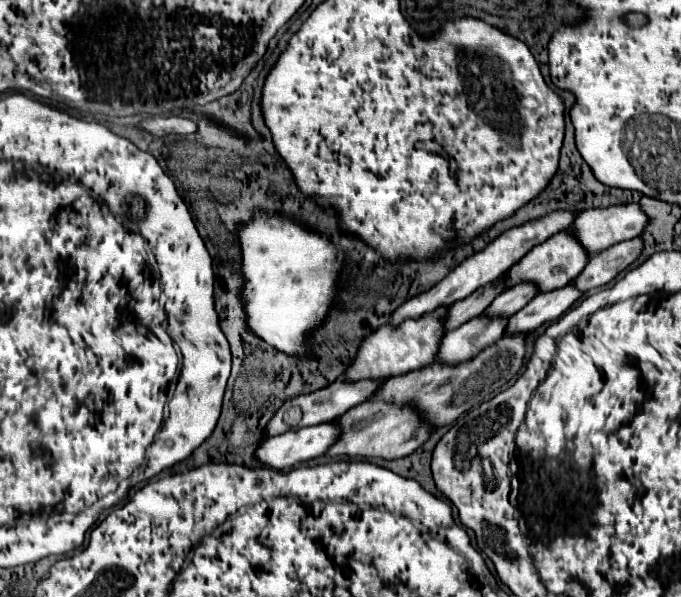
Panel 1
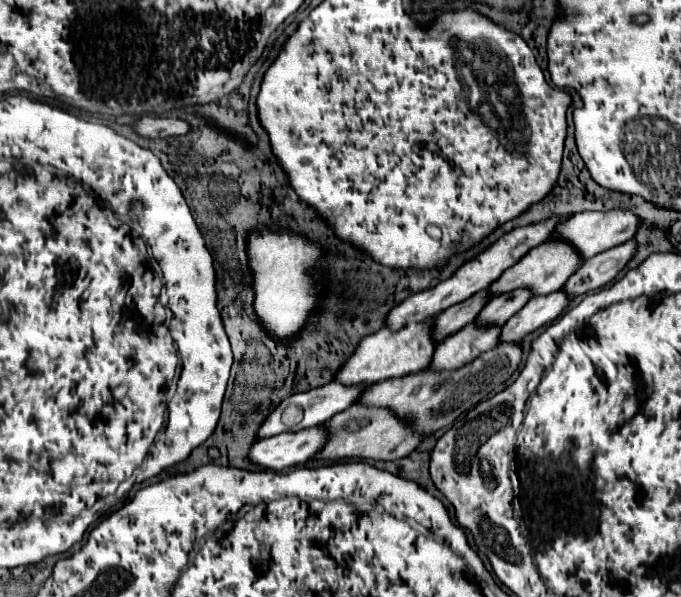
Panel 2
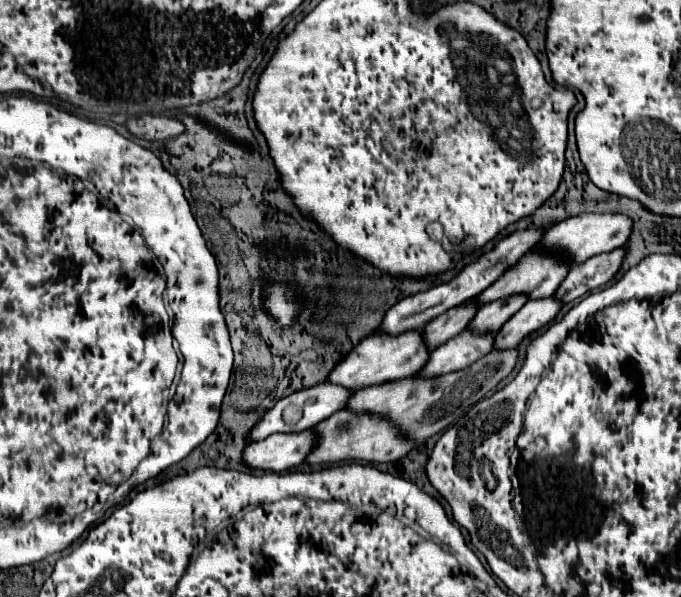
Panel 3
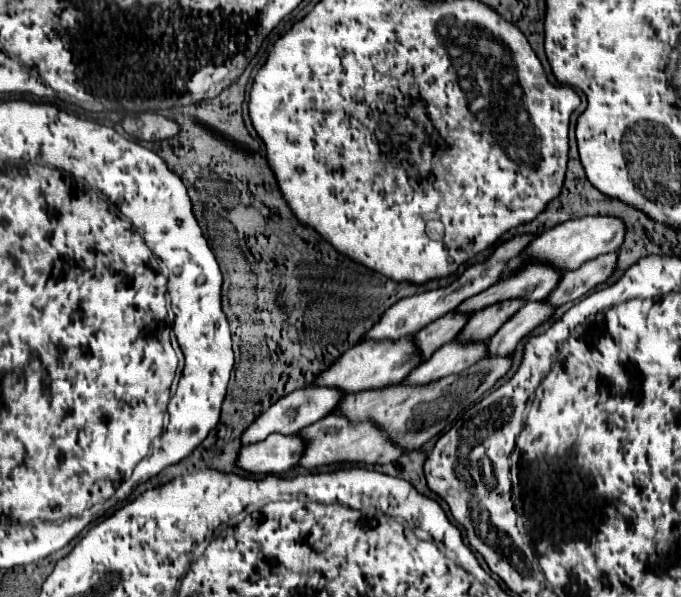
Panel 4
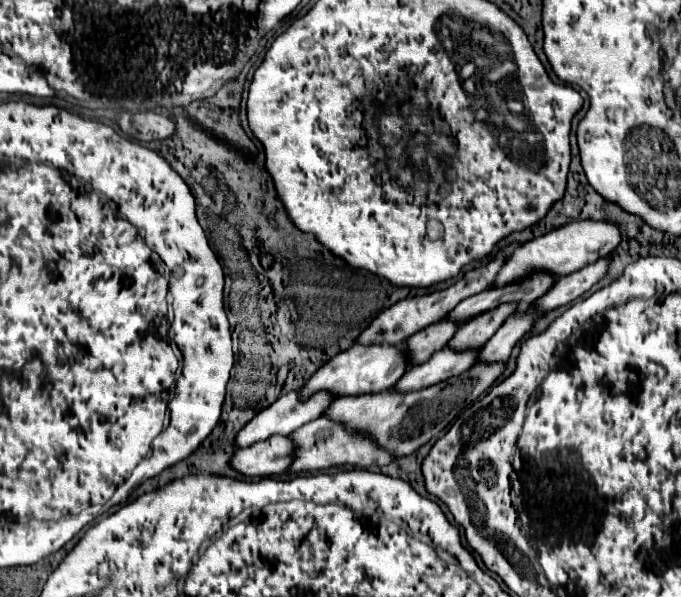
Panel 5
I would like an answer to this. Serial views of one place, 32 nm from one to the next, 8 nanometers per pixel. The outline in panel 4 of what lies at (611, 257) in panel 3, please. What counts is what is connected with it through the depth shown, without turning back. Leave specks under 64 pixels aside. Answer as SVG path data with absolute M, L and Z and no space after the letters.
M618 252L602 254L596 260L588 260L584 266L572 270L572 272L566 272L564 278L560 280L558 288L548 296L548 302L554 302L554 306L560 306L560 304L578 300L588 290L606 282L618 266L618 256L616 254Z

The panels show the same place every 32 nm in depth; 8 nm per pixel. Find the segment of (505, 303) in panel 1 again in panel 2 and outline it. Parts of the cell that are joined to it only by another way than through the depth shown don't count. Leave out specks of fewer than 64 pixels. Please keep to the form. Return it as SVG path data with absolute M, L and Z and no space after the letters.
M516 288L512 292L500 294L488 302L488 308L484 308L484 312L478 316L478 320L488 320L490 324L504 324L530 298L532 298L532 292L528 288Z

